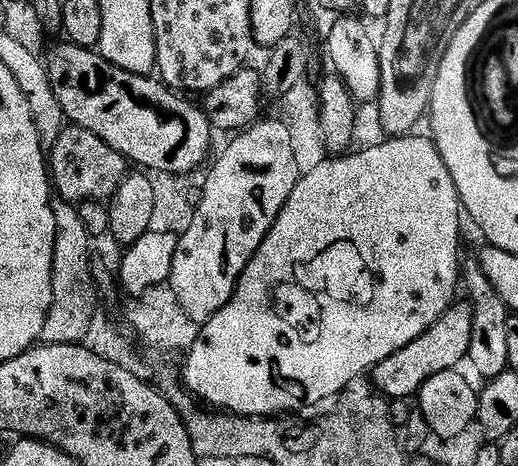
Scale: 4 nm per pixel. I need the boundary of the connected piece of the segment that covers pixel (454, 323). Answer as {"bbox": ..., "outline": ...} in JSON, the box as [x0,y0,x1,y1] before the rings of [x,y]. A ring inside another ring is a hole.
{"bbox":[369,301,473,400],"outline":[[[456,301],[446,312],[413,344],[405,344],[393,356],[385,356],[381,364],[370,371],[369,378],[375,381],[374,389],[388,400],[394,398],[411,398],[418,395],[419,389],[433,376],[446,370],[454,370],[470,352],[470,337],[473,335],[473,312],[466,301]]]}

